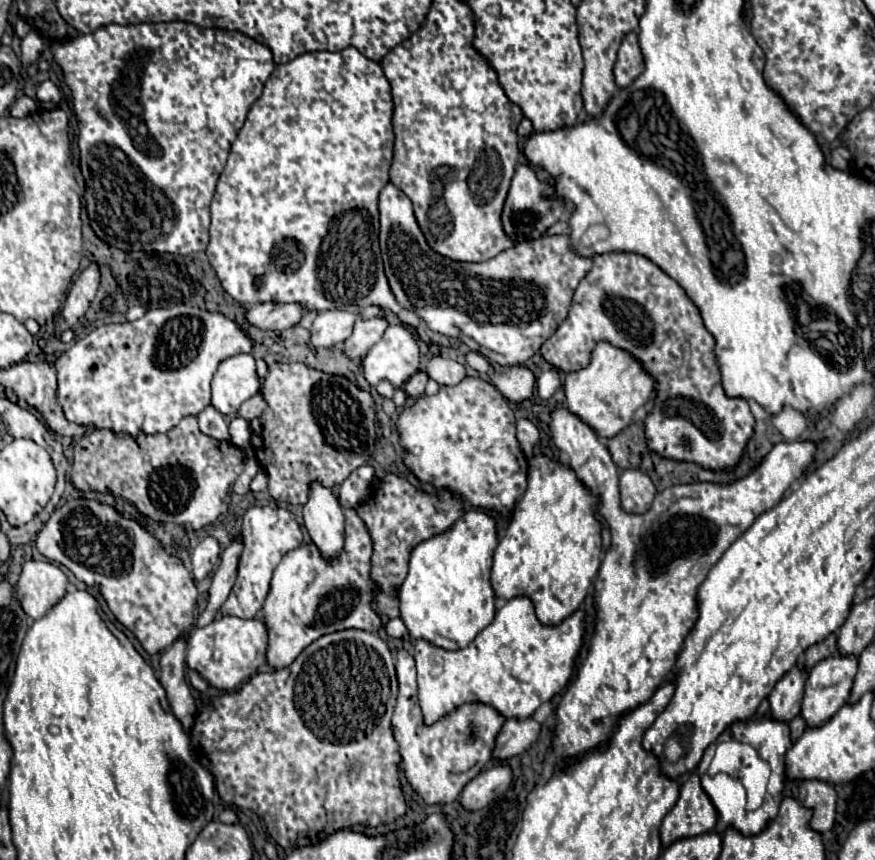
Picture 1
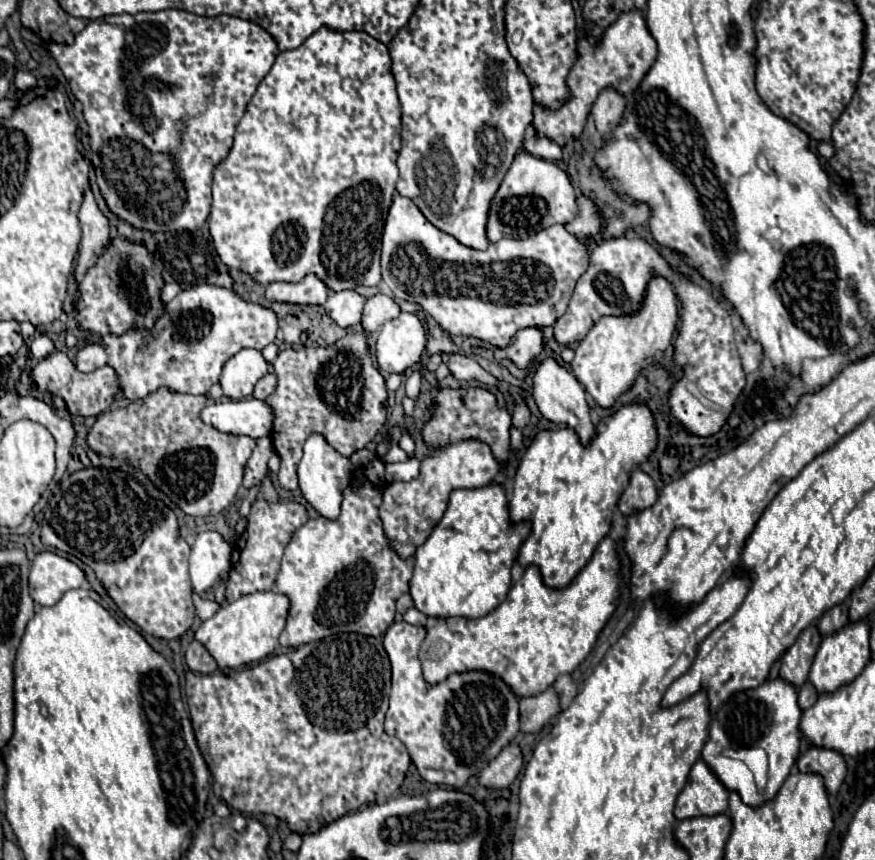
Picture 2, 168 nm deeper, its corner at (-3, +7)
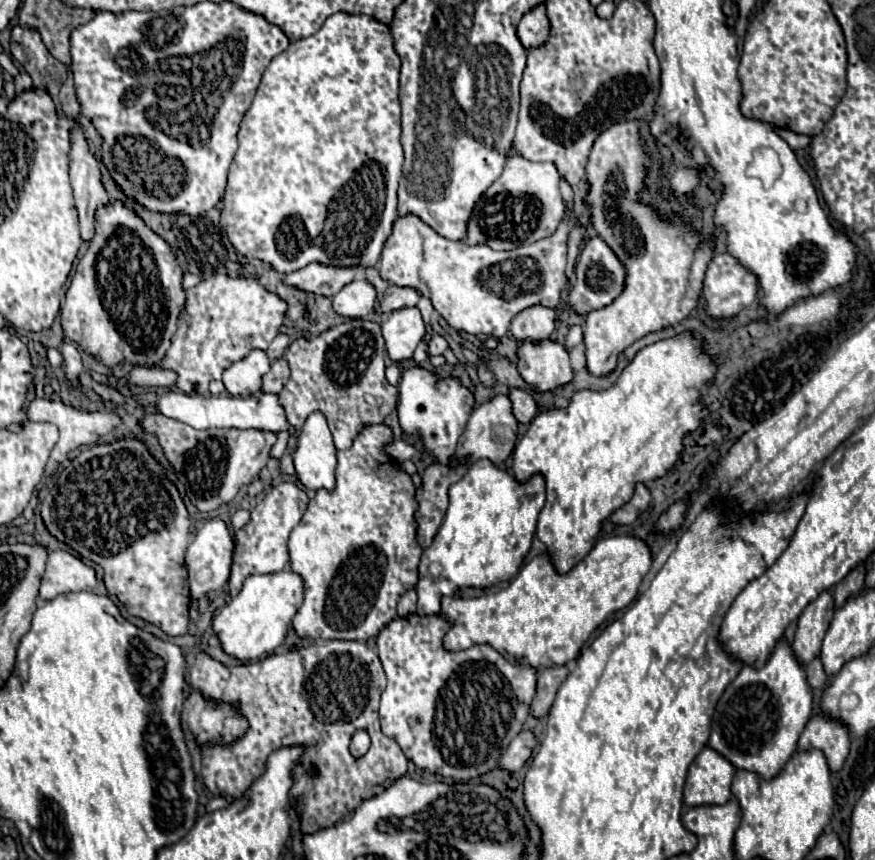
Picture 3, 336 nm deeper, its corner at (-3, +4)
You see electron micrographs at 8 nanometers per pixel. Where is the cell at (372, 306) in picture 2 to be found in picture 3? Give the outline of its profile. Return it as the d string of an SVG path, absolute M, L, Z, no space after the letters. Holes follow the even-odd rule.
M389 285L383 299L379 301L377 313L391 313L393 309L401 309L405 305L417 305L419 299L421 299L421 293L417 289Z

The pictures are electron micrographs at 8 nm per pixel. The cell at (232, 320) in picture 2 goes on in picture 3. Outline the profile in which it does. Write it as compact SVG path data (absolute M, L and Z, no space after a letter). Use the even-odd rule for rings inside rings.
M213 275L193 289L187 289L187 307L179 319L179 329L161 363L177 371L177 389L193 395L209 395L209 381L221 379L221 373L253 349L267 349L279 333L287 303L267 291L255 277Z

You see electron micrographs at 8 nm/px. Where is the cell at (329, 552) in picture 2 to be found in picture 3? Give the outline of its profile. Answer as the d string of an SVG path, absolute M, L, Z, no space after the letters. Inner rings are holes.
M383 423L365 425L349 449L337 451L337 481L333 491L319 489L309 501L299 525L291 531L291 569L305 581L305 601L293 619L293 629L299 637L375 639L377 633L395 619L399 597L417 585L417 565L423 549L417 543L415 485L401 465L385 451L393 441L395 435L391 427Z

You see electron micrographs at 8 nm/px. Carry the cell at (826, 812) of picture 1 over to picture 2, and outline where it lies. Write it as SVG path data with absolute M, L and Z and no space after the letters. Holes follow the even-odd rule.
M809 748L799 756L797 766L803 774L807 772L819 774L825 780L825 788L829 796L835 796L839 792L839 786L845 778L845 760L841 758L841 754L833 750Z

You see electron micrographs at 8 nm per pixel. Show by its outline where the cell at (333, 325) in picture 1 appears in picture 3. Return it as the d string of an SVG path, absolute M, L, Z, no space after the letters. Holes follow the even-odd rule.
M357 279L345 285L333 297L333 309L347 319L365 319L373 313L377 291L367 279Z

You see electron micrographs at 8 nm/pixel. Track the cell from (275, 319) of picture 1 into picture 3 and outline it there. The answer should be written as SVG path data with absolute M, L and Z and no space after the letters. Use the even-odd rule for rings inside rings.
M311 263L305 269L289 273L285 277L285 283L299 287L303 291L333 297L339 293L339 289L343 289L347 283L355 279L357 271L359 267L331 267L331 265Z

